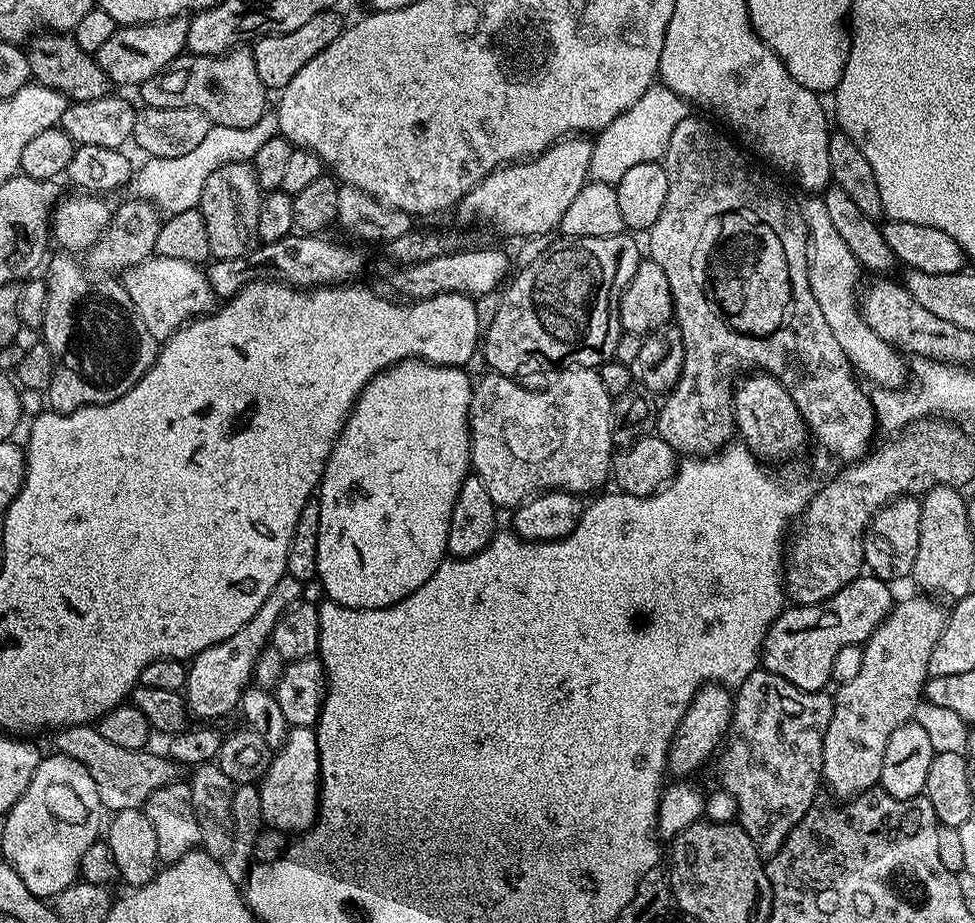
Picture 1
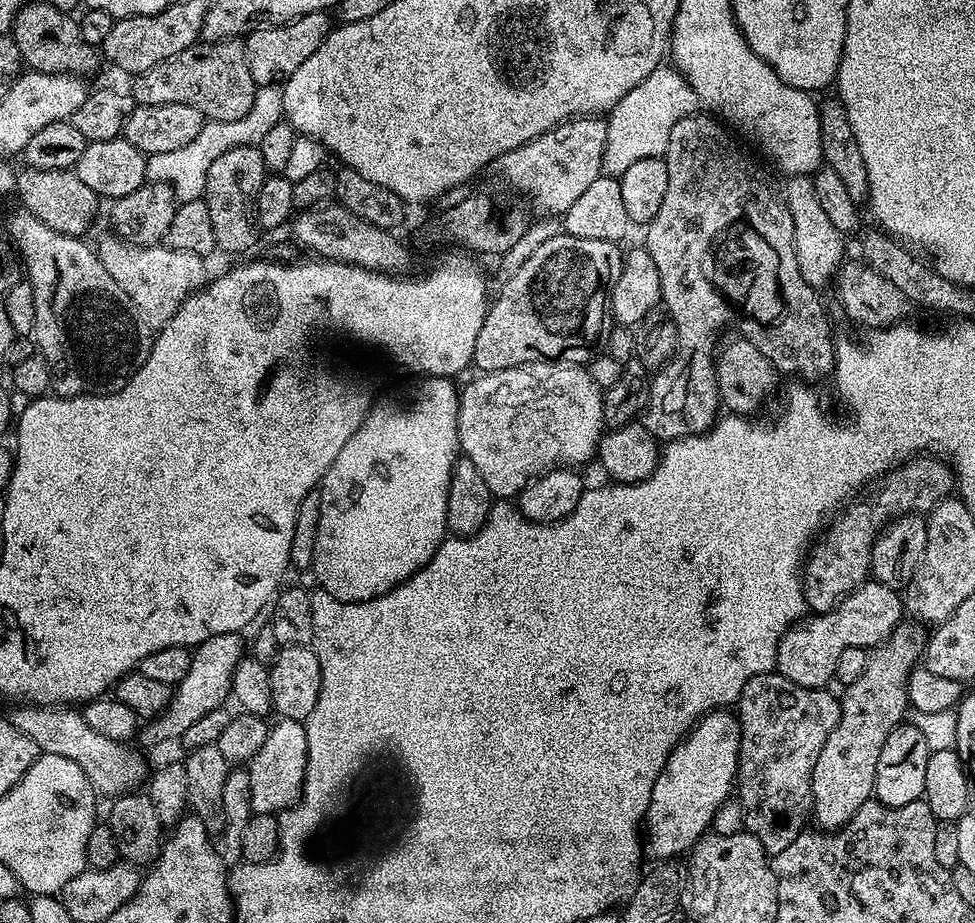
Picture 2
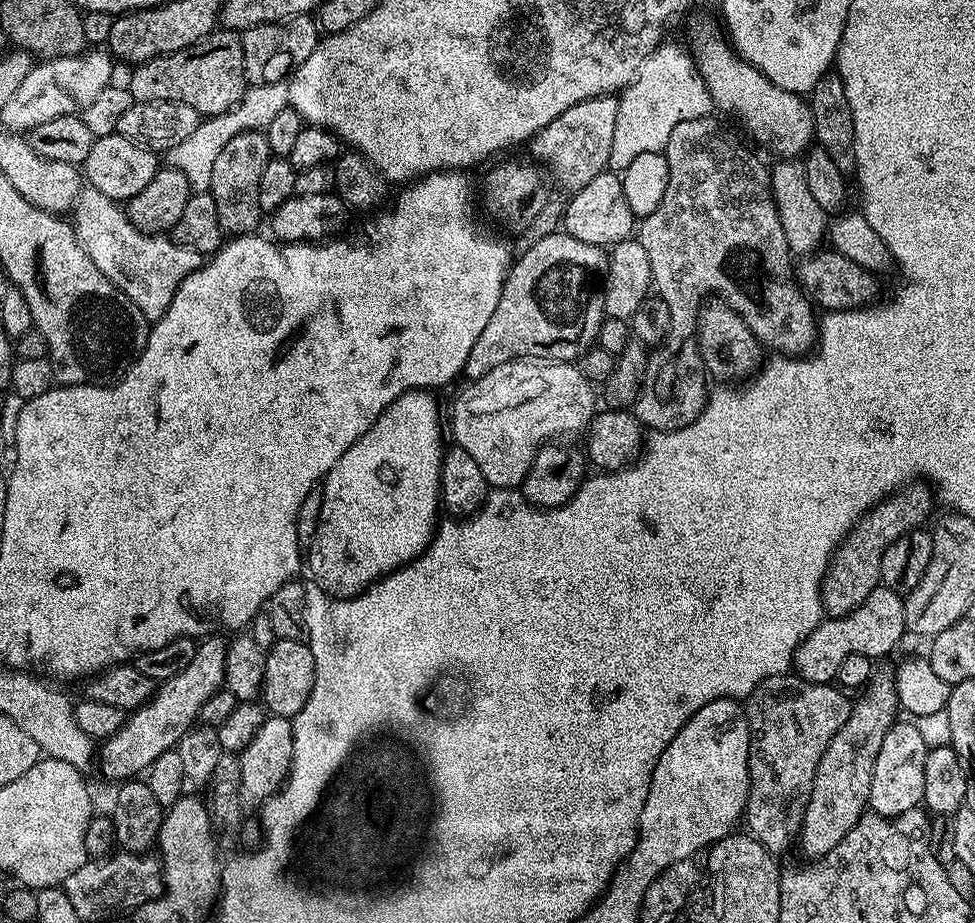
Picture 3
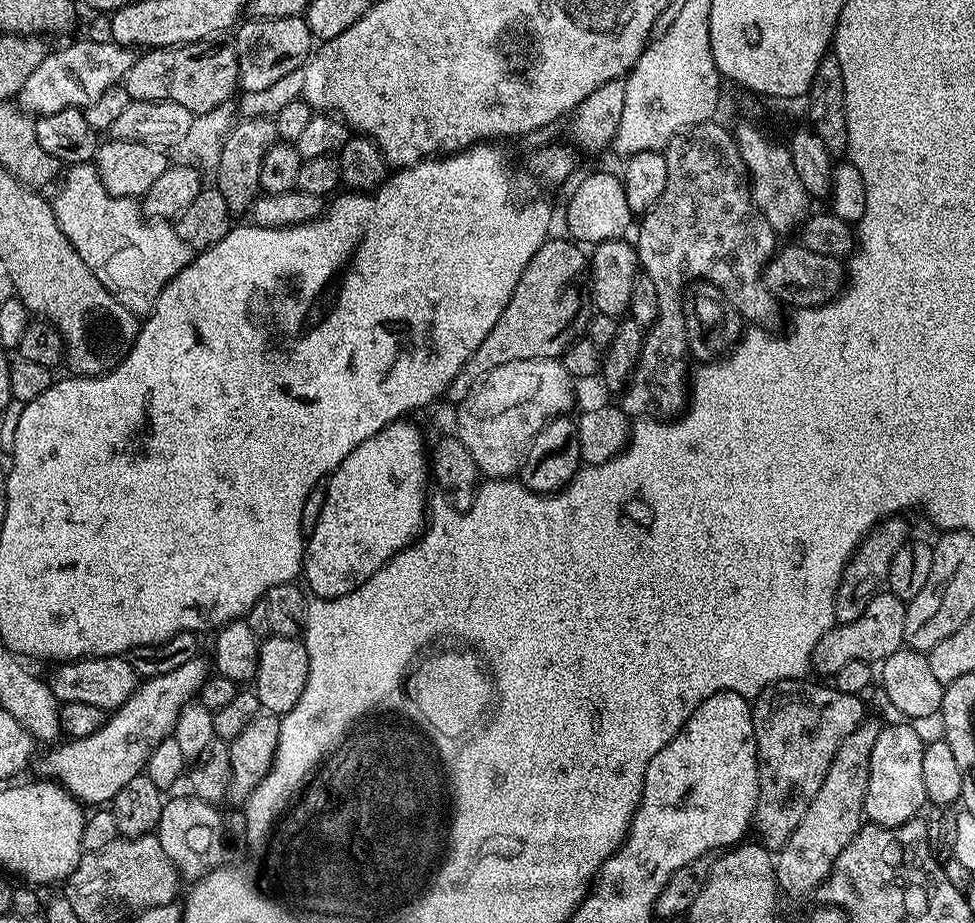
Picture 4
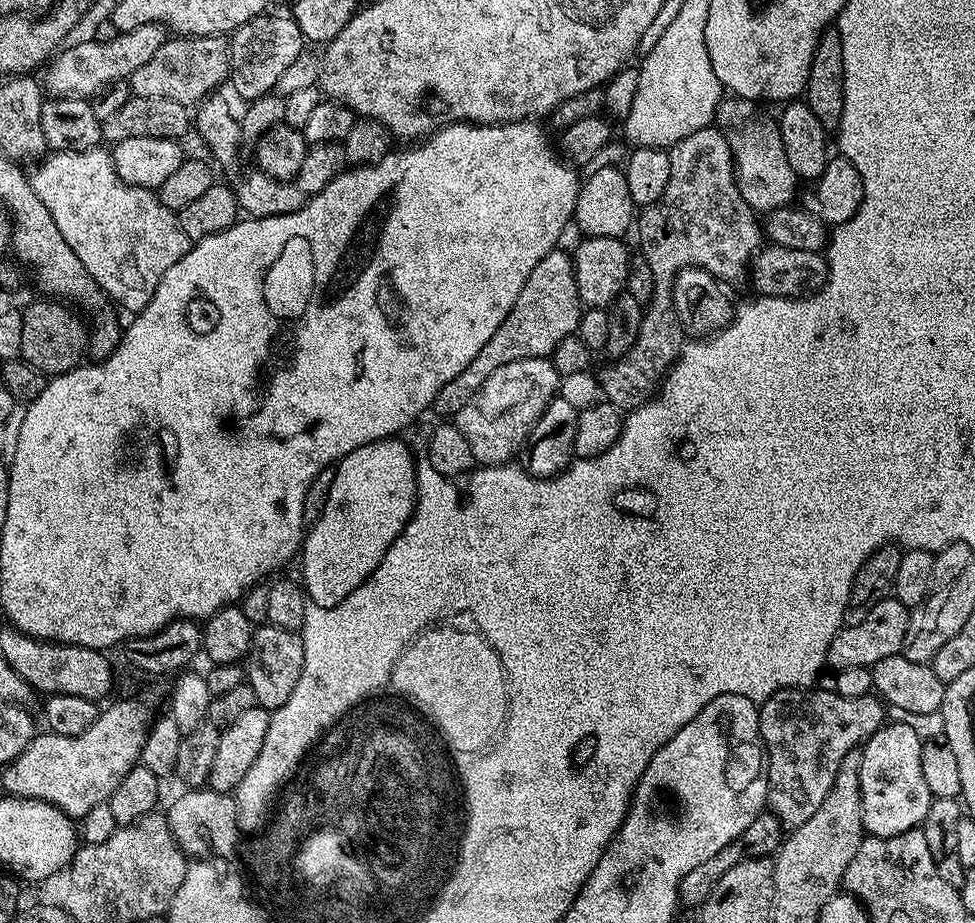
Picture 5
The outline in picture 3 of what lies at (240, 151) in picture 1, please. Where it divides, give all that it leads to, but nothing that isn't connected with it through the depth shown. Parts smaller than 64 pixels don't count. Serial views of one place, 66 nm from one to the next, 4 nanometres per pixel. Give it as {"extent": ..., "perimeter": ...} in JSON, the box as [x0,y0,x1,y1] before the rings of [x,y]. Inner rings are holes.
{"extent":[167,80,290,192],"perimeter":[[[282,80],[269,84],[253,84],[245,88],[244,97],[229,112],[201,119],[198,130],[194,130],[194,134],[190,134],[190,138],[185,138],[183,142],[178,142],[178,146],[167,149],[167,167],[182,170],[182,174],[186,174],[186,182],[190,182],[193,192],[208,191],[214,161],[218,158],[222,146],[226,146],[226,142],[230,142],[230,138],[235,138],[243,132],[263,132],[281,110],[286,110],[290,106],[289,98],[288,84]]]}

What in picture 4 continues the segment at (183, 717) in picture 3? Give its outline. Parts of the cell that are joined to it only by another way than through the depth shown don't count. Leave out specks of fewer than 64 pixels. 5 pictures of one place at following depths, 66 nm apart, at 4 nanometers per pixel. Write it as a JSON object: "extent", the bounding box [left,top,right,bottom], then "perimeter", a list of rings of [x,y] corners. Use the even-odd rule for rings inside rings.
{"extent":[39,654,210,805],"perimeter":[[[198,654],[190,662],[170,670],[170,674],[147,677],[94,734],[81,740],[68,738],[49,747],[52,749],[40,760],[39,775],[55,780],[81,805],[107,805],[126,782],[138,778],[147,769],[150,754],[175,733],[178,714],[199,693],[210,675],[209,661],[205,657],[204,660]]]}

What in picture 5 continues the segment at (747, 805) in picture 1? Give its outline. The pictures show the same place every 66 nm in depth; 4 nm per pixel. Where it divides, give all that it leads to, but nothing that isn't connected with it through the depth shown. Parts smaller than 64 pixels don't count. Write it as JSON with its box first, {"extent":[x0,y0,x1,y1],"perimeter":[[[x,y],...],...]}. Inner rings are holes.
{"extent":[758,688,886,830],"perimeter":[[[784,688],[781,692],[775,692],[758,708],[760,743],[764,745],[768,774],[766,808],[780,819],[780,827],[784,830],[802,826],[802,822],[814,818],[814,810],[822,806],[822,798],[826,798],[826,794],[830,794],[830,786],[834,786],[842,758],[846,758],[848,752],[859,749],[886,722],[886,705],[875,694],[862,698],[842,698],[835,690],[812,691],[816,690]]]}

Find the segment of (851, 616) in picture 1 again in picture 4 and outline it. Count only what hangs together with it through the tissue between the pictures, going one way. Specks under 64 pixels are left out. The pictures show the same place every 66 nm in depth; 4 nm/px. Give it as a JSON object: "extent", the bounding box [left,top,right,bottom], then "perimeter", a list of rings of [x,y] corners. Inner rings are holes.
{"extent":[812,590,907,678],"perimeter":[[[887,590],[877,592],[876,597],[858,619],[849,624],[837,623],[822,638],[818,638],[818,646],[814,646],[812,668],[820,671],[824,678],[835,678],[838,670],[846,666],[846,662],[883,662],[903,647],[903,630],[905,628],[905,610],[907,603]]]}

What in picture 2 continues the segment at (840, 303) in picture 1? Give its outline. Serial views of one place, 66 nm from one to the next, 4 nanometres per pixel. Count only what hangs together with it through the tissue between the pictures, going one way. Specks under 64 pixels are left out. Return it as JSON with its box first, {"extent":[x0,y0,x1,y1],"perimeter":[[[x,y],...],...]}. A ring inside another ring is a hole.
{"extent":[782,176,845,290],"perimeter":[[[788,176],[785,179],[782,195],[784,204],[790,210],[790,218],[794,222],[794,250],[798,254],[798,266],[802,270],[802,278],[812,288],[823,290],[833,283],[836,269],[845,263],[845,237],[830,223],[830,218],[822,211],[818,202],[818,194],[814,194],[812,176]]]}

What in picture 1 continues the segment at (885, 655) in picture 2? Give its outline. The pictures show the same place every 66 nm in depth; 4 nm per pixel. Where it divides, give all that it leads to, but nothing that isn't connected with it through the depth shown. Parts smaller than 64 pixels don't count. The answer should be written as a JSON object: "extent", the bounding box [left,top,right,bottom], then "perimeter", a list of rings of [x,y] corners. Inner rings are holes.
{"extent":[819,595,946,798],"perimeter":[[[916,595],[920,596],[908,596],[893,603],[886,619],[873,627],[862,645],[864,653],[858,674],[843,681],[834,692],[819,775],[830,791],[844,796],[840,798],[855,797],[879,781],[890,734],[898,725],[913,719],[915,706],[922,700],[930,654],[942,634],[946,608],[931,595]]]}

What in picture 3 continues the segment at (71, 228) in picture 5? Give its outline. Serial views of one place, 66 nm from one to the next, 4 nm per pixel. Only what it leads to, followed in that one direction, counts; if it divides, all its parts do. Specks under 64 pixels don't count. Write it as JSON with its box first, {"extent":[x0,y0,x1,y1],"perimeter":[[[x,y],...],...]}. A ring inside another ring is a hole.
{"extent":[70,187,202,322],"perimeter":[[[85,187],[81,191],[70,212],[70,223],[82,250],[90,254],[90,262],[94,262],[150,322],[166,314],[180,283],[202,263],[202,253],[198,250],[190,250],[190,246],[182,246],[164,234],[140,232],[117,201],[93,188]]]}

